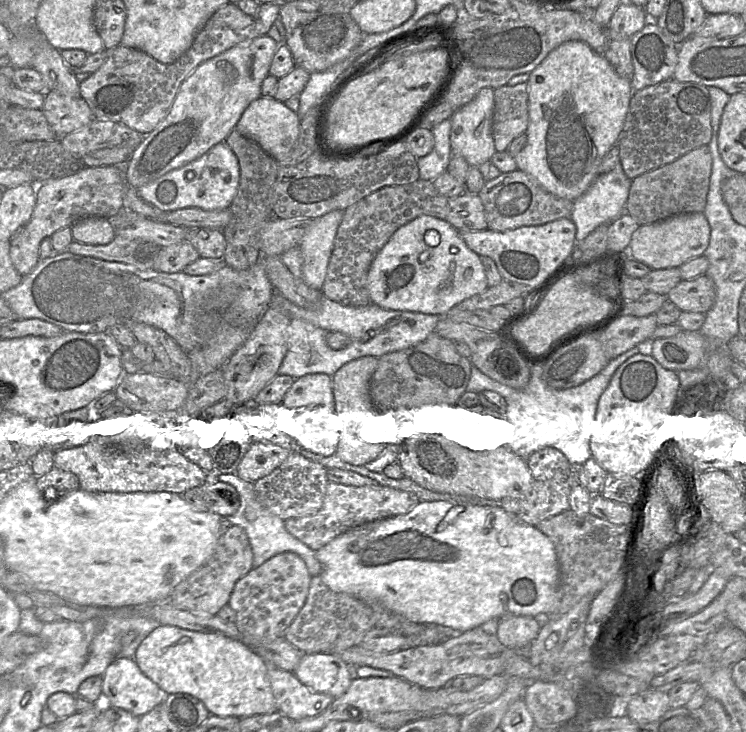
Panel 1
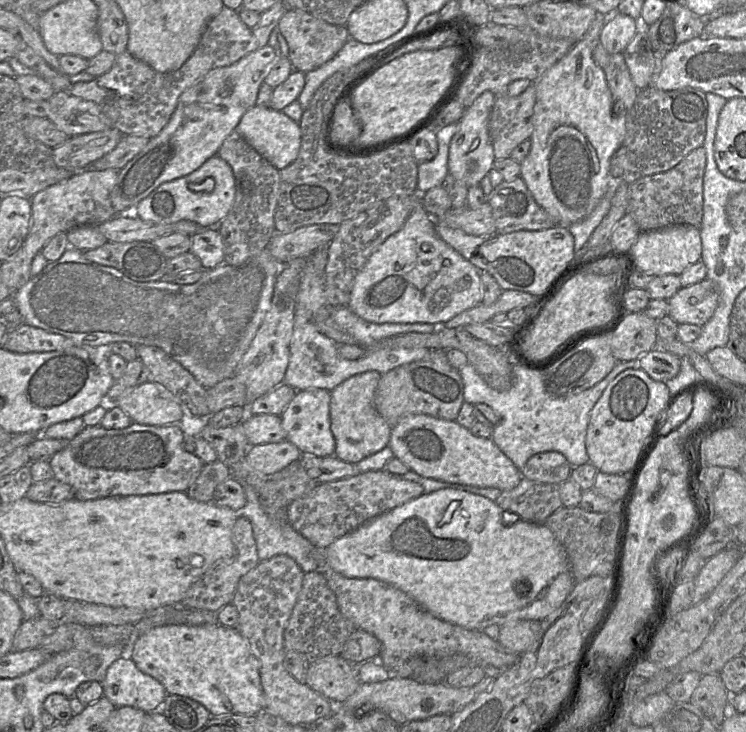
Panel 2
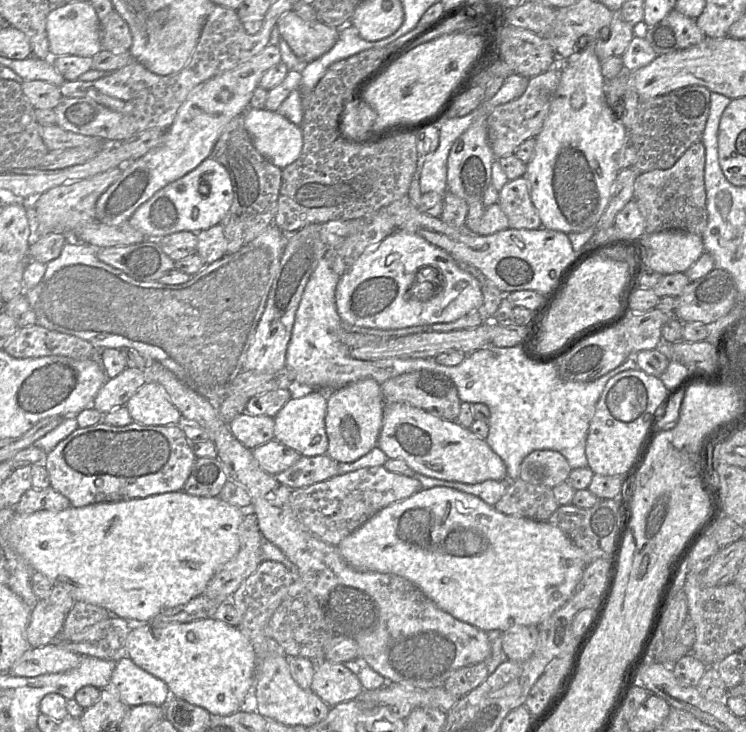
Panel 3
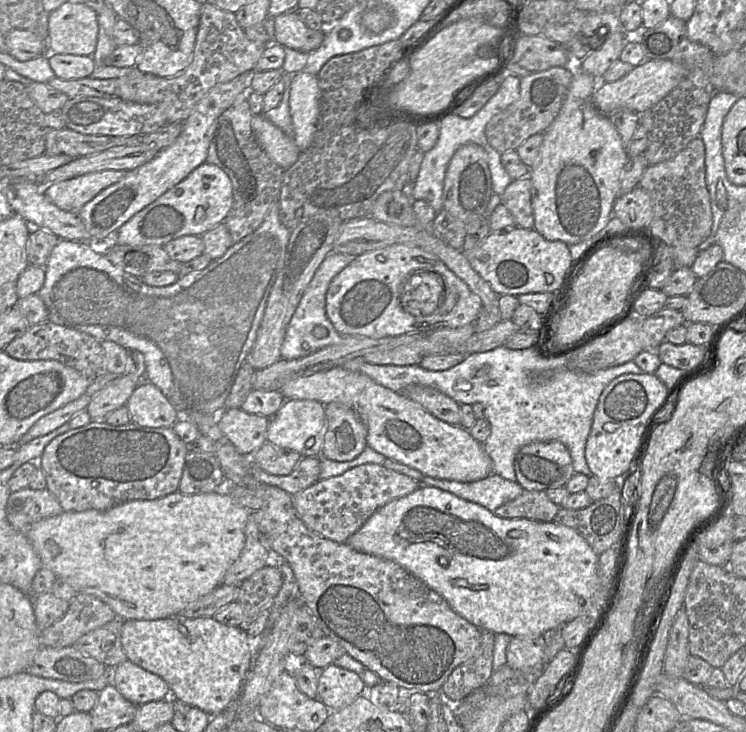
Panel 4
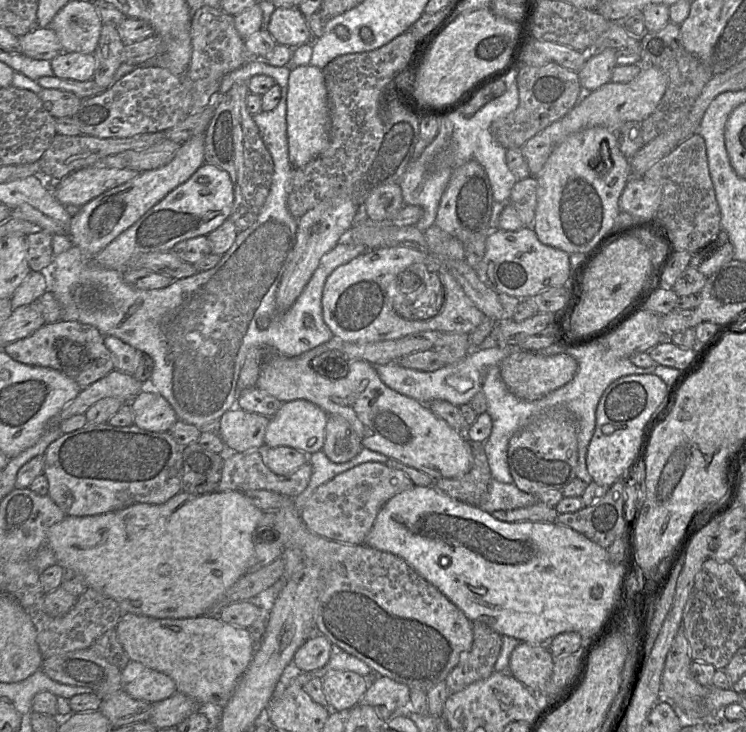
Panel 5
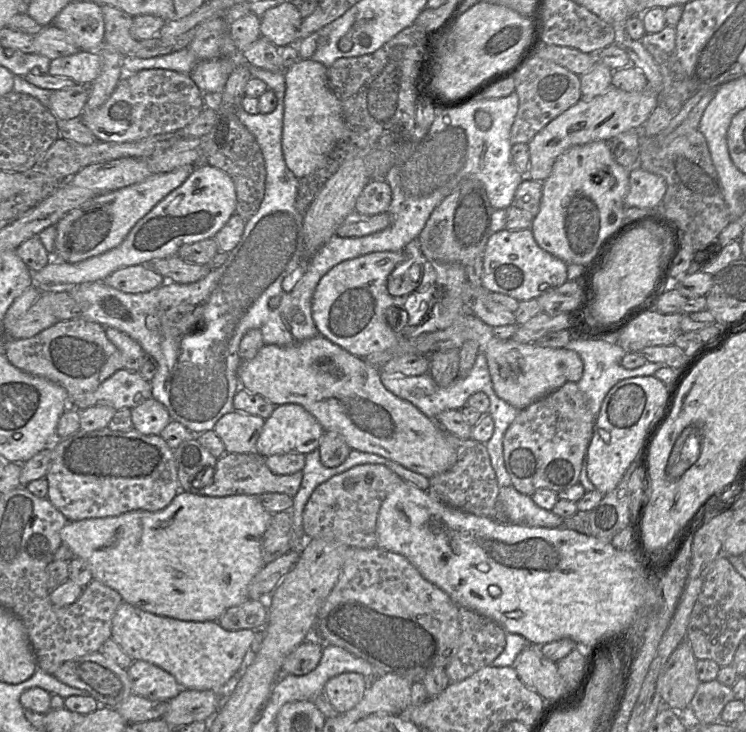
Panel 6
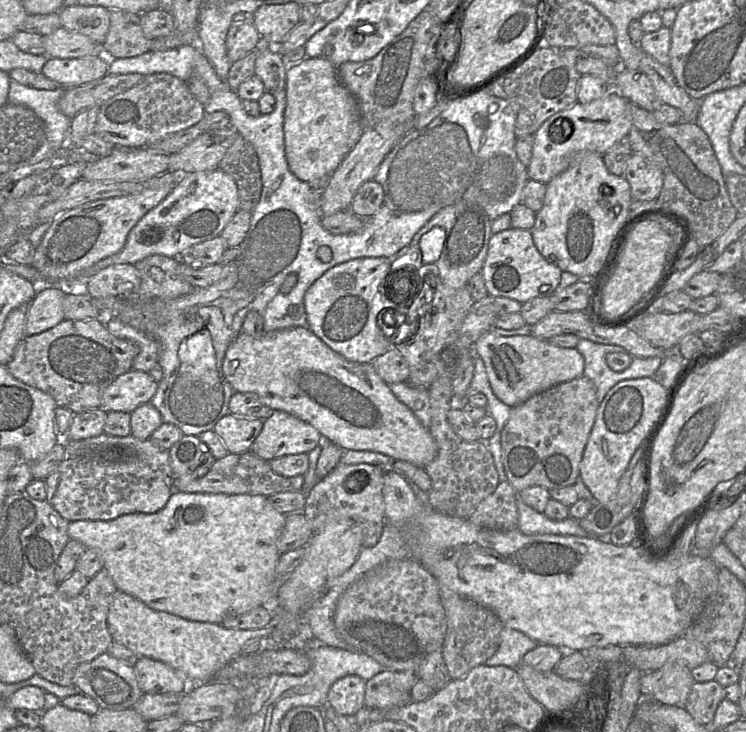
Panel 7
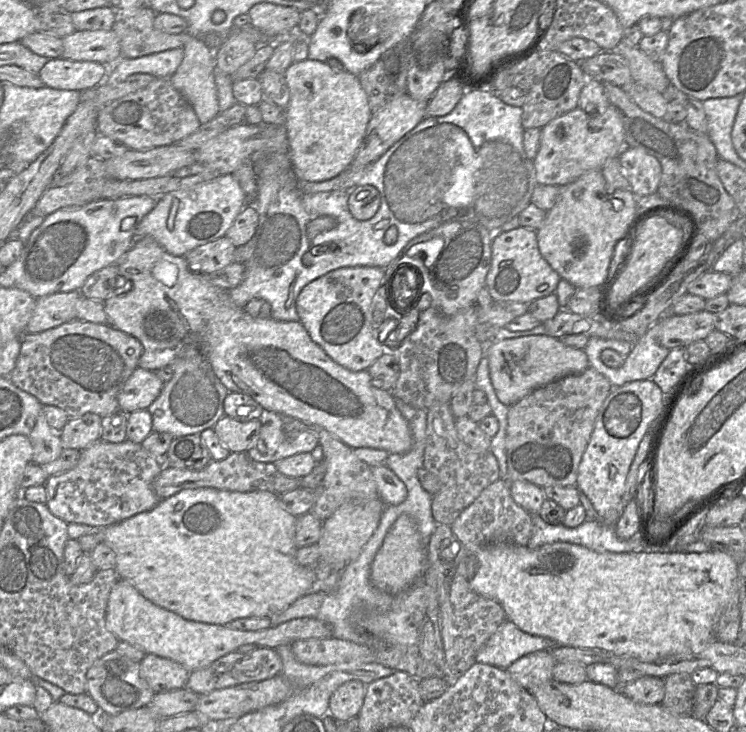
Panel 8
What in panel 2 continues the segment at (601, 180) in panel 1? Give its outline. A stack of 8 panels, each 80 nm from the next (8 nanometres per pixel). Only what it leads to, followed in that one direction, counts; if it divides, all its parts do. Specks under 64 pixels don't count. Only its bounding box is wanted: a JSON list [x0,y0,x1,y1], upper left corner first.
[568,181,616,252]

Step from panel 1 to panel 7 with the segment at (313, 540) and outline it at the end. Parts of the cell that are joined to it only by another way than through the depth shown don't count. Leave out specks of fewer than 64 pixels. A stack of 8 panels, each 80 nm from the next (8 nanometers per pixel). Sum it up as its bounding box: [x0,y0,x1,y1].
[302,461,386,547]

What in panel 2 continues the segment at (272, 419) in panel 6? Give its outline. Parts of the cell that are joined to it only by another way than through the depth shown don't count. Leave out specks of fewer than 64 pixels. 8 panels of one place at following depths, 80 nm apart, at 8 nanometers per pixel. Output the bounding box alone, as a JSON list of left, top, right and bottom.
[280,388,335,457]

